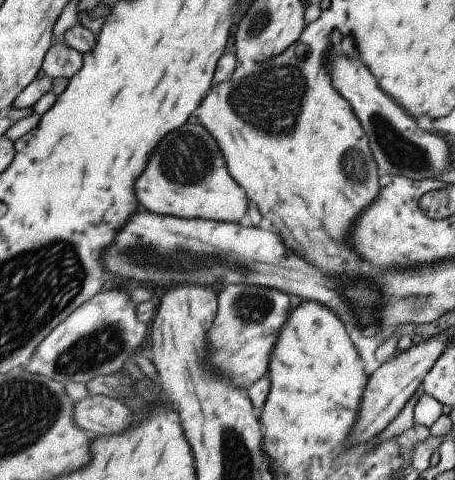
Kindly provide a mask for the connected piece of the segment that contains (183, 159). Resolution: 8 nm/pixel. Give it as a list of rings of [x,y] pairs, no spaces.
[[[188,122],[186,126],[182,126],[182,130],[170,132],[162,140],[162,146],[158,146],[158,150],[154,152],[154,158],[150,160],[150,166],[146,168],[146,174],[138,180],[138,200],[150,212],[158,212],[158,214],[172,214],[172,216],[180,216],[180,218],[247,222],[250,202],[248,202],[244,188],[232,176],[216,138],[200,122],[196,122],[196,124]]]

